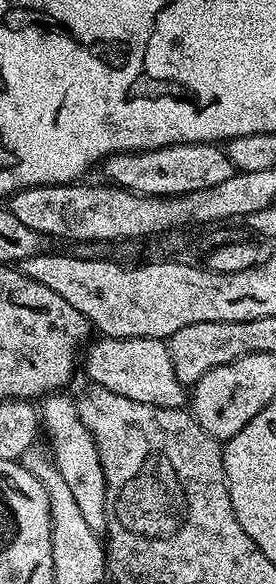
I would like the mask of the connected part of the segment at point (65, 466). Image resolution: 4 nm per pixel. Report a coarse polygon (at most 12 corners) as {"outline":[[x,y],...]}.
{"outline":[[66,393],[41,400],[53,461],[85,522],[105,532],[106,478]]}

